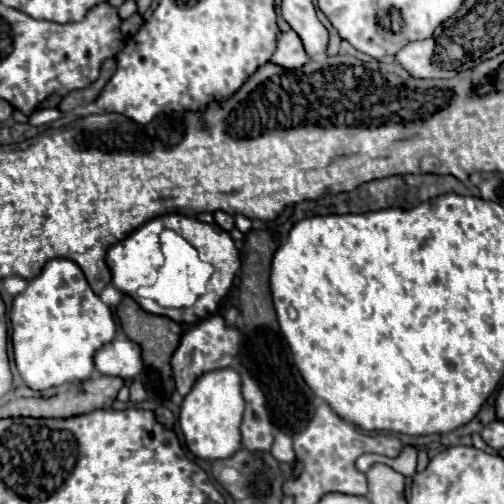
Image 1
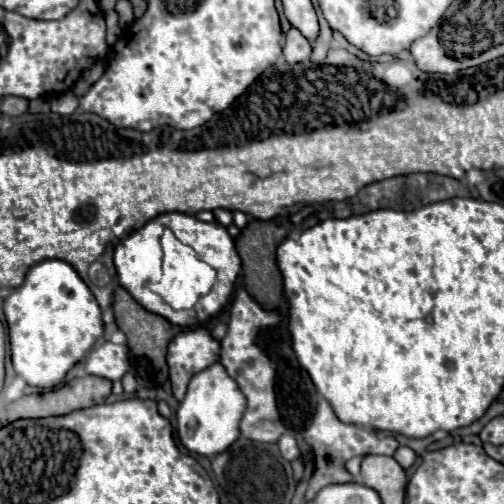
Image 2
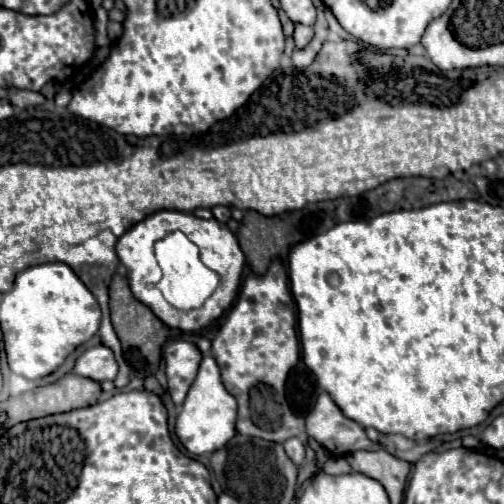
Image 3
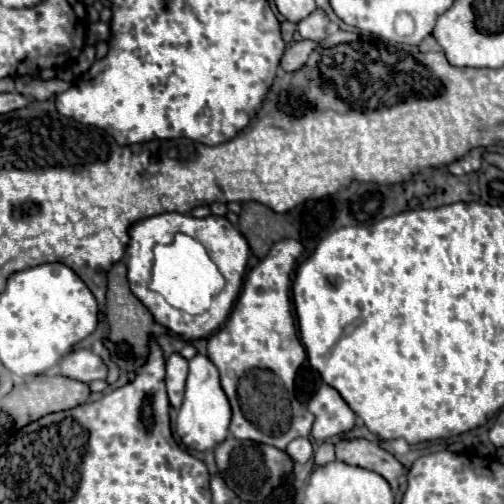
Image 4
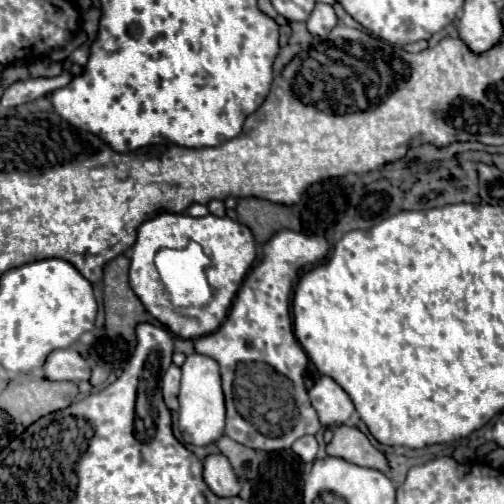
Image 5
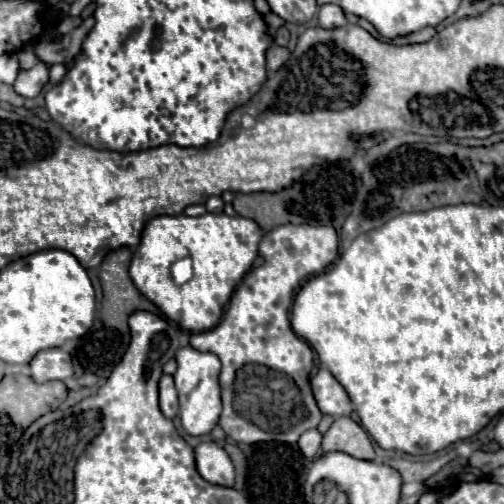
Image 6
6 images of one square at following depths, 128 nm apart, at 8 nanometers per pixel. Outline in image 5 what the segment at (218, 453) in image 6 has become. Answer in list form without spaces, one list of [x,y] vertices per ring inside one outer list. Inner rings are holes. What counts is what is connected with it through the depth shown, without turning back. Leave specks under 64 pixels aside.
[[[208,454],[204,460],[204,482],[218,496],[236,496],[240,492],[240,480],[232,472],[232,464],[224,454]]]

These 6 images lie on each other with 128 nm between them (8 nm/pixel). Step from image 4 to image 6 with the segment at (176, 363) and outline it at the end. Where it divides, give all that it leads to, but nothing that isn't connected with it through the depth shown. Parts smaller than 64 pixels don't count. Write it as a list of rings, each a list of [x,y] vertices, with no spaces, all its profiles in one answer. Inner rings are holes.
[[[162,376],[158,388],[160,388],[160,410],[162,410],[162,414],[166,418],[174,418],[178,414],[178,396],[176,396],[172,376]]]

